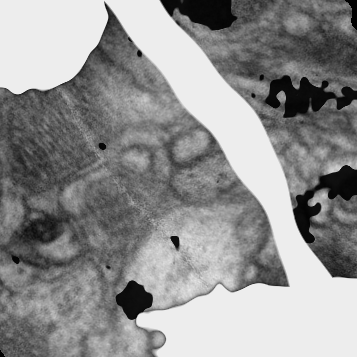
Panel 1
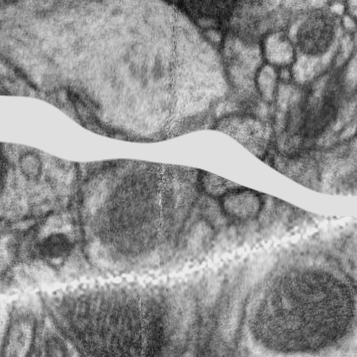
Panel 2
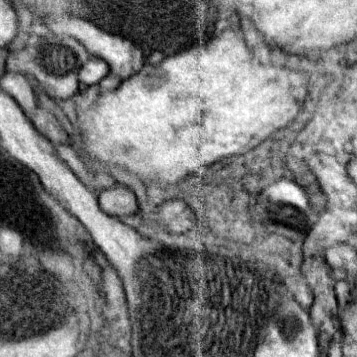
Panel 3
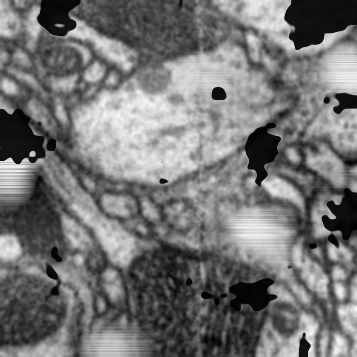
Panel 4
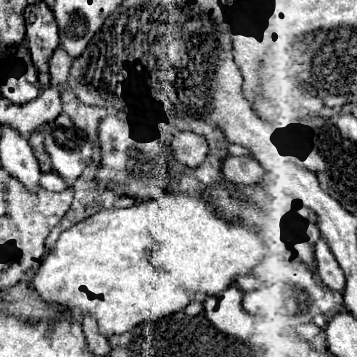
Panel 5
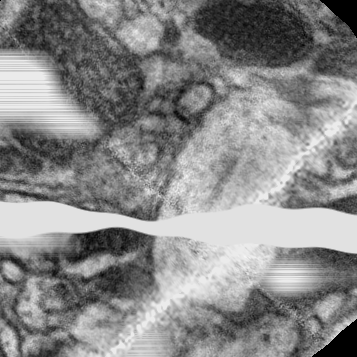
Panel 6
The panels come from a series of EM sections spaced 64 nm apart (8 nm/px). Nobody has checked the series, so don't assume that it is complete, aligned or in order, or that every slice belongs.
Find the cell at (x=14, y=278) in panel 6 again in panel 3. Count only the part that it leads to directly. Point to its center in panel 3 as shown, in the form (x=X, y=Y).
(x=341, y=257)

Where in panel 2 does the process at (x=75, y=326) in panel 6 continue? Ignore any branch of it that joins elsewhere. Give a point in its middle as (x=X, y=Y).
(x=0, y=258)

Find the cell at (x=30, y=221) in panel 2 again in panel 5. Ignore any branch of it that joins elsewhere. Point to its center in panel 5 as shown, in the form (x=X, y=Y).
(x=49, y=181)

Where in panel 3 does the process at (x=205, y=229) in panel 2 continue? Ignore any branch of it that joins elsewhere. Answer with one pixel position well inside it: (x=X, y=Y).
(x=177, y=217)

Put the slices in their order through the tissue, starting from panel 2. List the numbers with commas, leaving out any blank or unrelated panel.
2, 1, 5, 3, 4, 6

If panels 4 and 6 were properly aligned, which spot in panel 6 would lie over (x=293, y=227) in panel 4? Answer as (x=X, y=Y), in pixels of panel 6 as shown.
(x=55, y=252)

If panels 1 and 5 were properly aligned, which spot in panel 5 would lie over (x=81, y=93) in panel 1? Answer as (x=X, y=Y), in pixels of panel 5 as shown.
(x=188, y=60)

